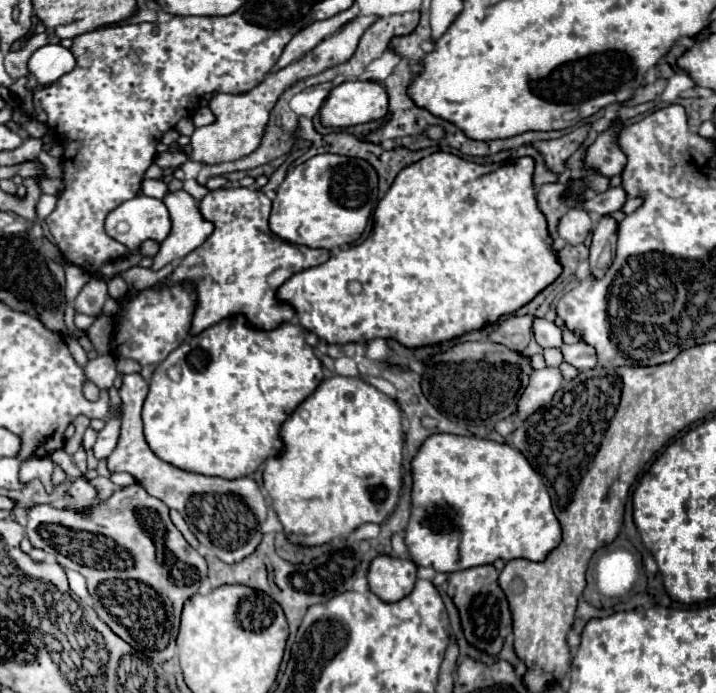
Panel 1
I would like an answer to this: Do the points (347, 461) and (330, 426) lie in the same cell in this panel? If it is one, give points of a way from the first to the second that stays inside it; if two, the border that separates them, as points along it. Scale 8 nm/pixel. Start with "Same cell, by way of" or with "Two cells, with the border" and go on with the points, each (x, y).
Same cell, by way of (325, 438)

